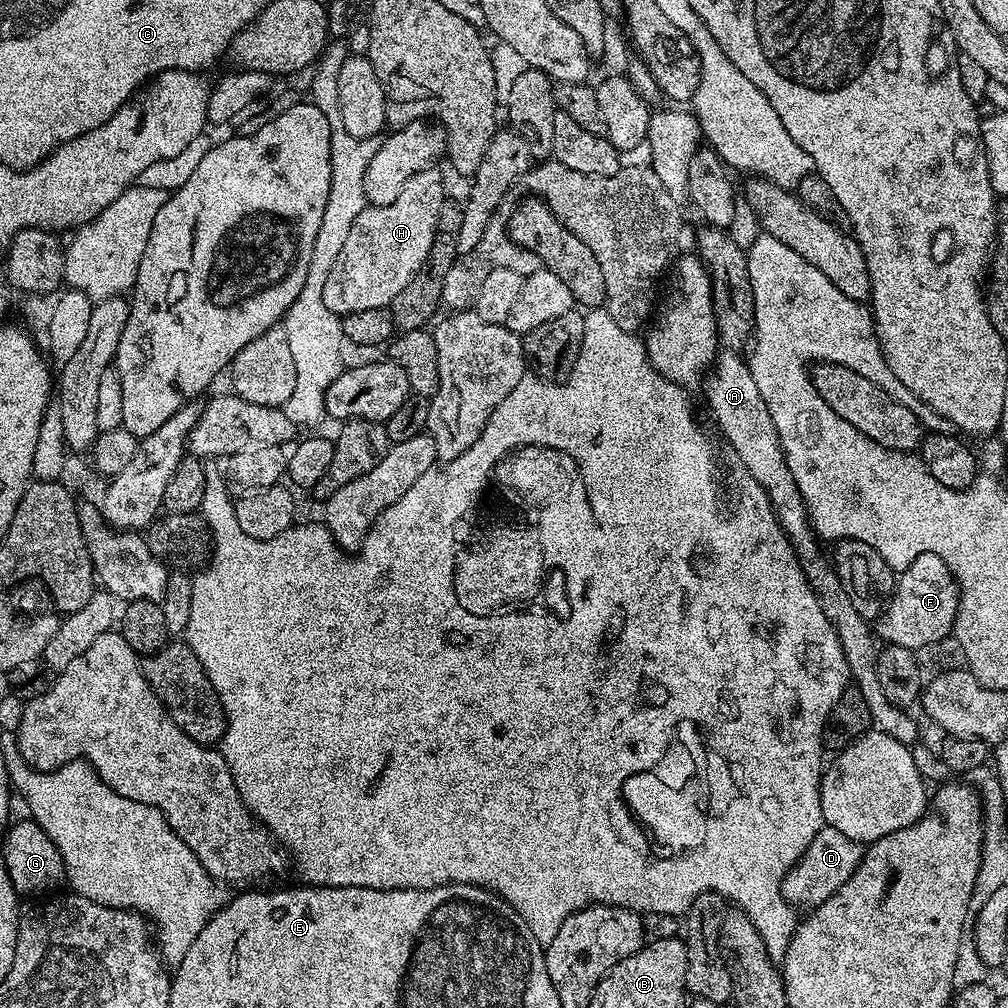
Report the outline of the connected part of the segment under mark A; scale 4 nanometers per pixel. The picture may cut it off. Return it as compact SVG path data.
M717 351L715 361L703 381L703 388L721 434L728 439L728 444L736 451L737 458L748 467L748 472L752 475L749 477L770 498L772 508L776 511L776 520L796 551L796 557L800 560L808 585L814 590L816 601L820 603L822 614L826 614L838 634L842 654L848 663L851 683L861 691L862 698L866 700L872 715L872 724L879 731L890 734L890 738L898 742L909 746L917 743L915 722L908 717L909 713L905 709L894 706L894 702L886 698L882 685L878 682L876 673L878 644L870 631L869 621L864 620L862 614L858 614L858 610L854 610L854 602L842 586L840 575L826 559L826 552L824 556L823 550L820 549L821 541L812 526L812 517L809 516L802 494L794 482L794 474L790 474L790 466L784 457L784 447L778 438L778 430L774 430L774 420L766 410L766 402L762 394L758 394L758 386L754 382L754 374L748 369L747 359L739 352Z

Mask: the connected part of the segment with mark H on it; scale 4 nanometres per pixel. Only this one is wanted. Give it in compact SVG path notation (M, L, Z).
M433 166L415 172L402 186L402 194L394 202L386 206L369 206L354 218L354 226L350 226L350 235L338 254L338 262L330 270L330 278L326 278L326 286L322 286L322 302L335 316L341 318L375 308L388 308L392 300L411 280L416 277L428 263L430 246L434 242L434 234L438 226L438 210L446 199L446 192L440 185L439 167Z

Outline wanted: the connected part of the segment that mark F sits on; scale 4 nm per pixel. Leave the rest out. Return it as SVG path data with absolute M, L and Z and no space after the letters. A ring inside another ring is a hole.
M933 553L921 554L909 568L901 571L896 577L896 589L888 598L884 611L874 624L874 632L885 645L897 644L903 648L921 650L936 644L939 640L949 639L955 626L956 611L959 608L960 588L946 562Z

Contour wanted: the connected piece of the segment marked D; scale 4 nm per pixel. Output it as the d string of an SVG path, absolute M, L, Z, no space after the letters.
M827 826L820 828L818 834L814 834L814 842L806 846L796 864L786 874L780 892L788 899L789 904L811 910L816 905L826 902L826 898L833 896L850 878L850 874L858 870L865 851L865 845L846 838L846 834L841 834L839 830Z

